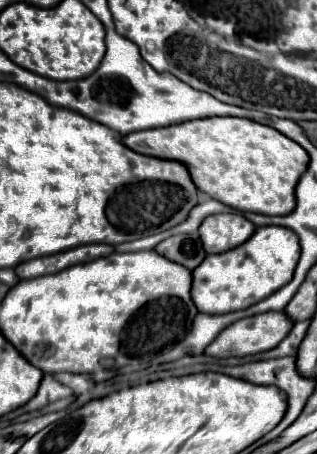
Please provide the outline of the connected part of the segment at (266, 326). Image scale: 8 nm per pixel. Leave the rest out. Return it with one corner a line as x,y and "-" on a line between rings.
264,312
246,320
238,320
222,330
218,340
206,348
206,354
216,358
252,356
262,350
272,350
288,336
294,320
286,312

